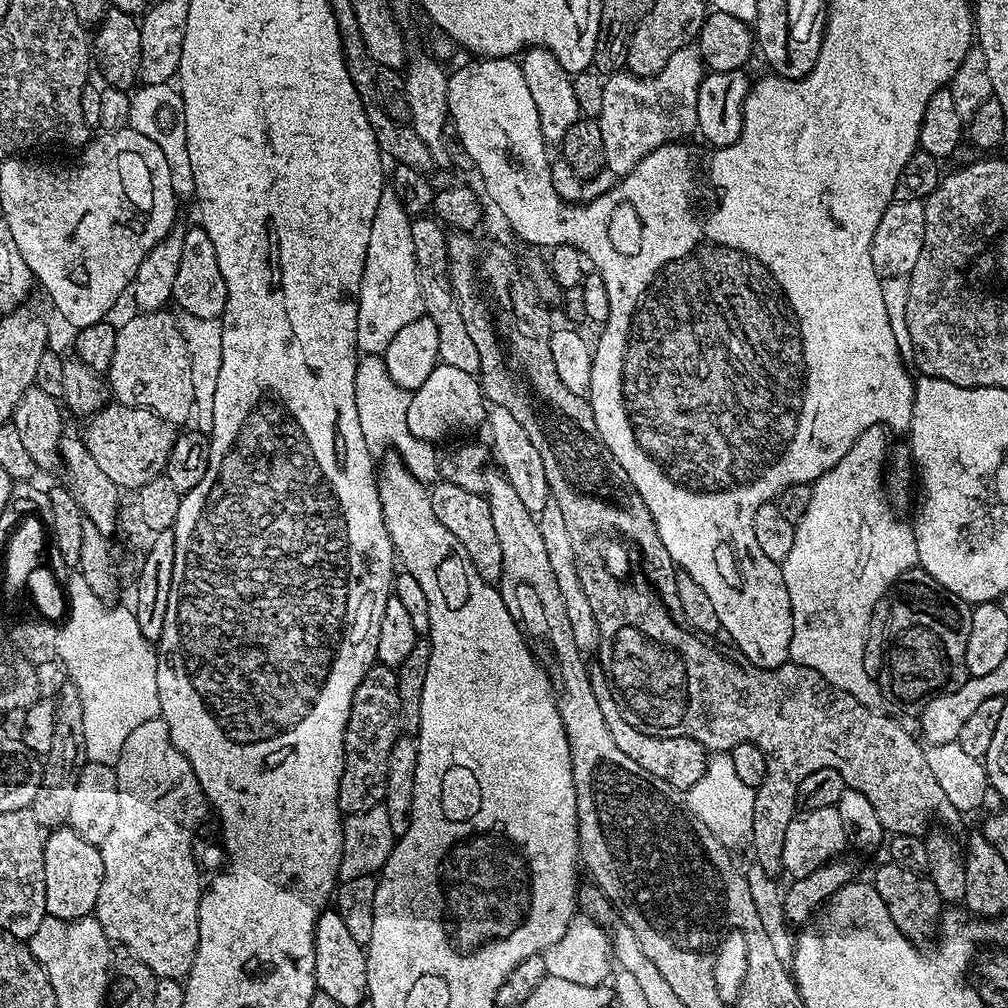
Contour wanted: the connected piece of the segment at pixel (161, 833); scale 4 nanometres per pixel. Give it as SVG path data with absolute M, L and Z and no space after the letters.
M159 718L150 722L142 722L142 726L134 729L134 734L126 738L122 746L122 754L114 765L116 777L118 778L118 819L106 837L106 842L99 845L102 854L102 866L104 877L102 878L102 890L98 890L98 902L96 903L96 921L102 926L102 930L108 935L113 945L128 948L128 956L133 960L140 960L148 967L157 978L161 980L183 981L187 977L190 966L194 966L194 954L198 950L198 906L200 905L200 893L202 891L202 880L200 884L200 872L196 869L197 853L192 850L192 836L195 834L198 822L203 821L210 812L208 799L204 797L202 786L190 766L190 762L170 742L170 730L166 722Z

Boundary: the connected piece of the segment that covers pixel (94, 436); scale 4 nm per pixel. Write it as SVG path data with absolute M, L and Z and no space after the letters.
M109 402L101 412L87 417L88 424L82 431L86 450L90 450L94 462L121 490L138 490L146 482L165 475L168 459L178 435L168 421L145 408L131 408L119 402Z

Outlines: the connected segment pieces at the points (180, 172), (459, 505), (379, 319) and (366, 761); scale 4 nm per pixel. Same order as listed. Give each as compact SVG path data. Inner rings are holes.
M147 84L137 87L131 93L130 128L137 130L150 141L157 143L170 166L172 185L179 199L191 199L194 195L193 167L190 165L190 152L186 145L185 104L179 91L171 84Z
M445 479L439 483L433 483L430 488L438 522L442 522L458 542L462 542L462 550L466 550L470 562L474 562L474 570L478 570L480 577L487 584L495 585L502 574L502 549L498 547L498 533L494 531L492 508L481 493L462 490L462 486L454 486L454 482Z
M385 190L370 226L370 246L366 250L358 302L356 347L364 354L382 354L386 346L394 342L394 334L398 334L402 326L410 326L410 322L423 315L424 296L420 292L420 279L416 273L412 220L396 193Z
M382 663L366 670L366 678L358 682L350 706L350 718L344 735L344 769L338 786L341 813L351 814L370 810L382 803L386 794L386 770L390 762L390 750L402 735L400 703L398 702L398 678L395 668Z

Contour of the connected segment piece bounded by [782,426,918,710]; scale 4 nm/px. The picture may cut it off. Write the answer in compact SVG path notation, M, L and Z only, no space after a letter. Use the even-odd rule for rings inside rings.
M877 426L868 428L862 435L856 439L854 446L850 446L848 453L838 461L826 474L822 474L812 484L812 493L810 494L810 506L806 506L806 514L802 514L796 526L794 534L794 546L790 549L790 554L786 554L786 558L782 562L784 577L786 578L786 594L790 594L790 606L792 607L793 630L790 638L790 657L795 663L806 666L810 670L814 670L818 674L822 674L822 678L826 678L826 682L833 684L838 690L848 692L855 700L862 702L867 708L877 710L885 707L886 701L884 695L880 693L880 685L870 675L866 674L863 665L863 651L866 647L867 628L870 626L870 614L874 607L874 602L885 599L889 595L890 589L902 574L906 574L906 570L917 567L918 550L916 549L916 533L911 523L903 524L902 521L896 520L896 516L892 513L892 508L888 505L888 500L884 497L886 493L886 461L890 456L890 443L888 444L889 433L883 427Z

